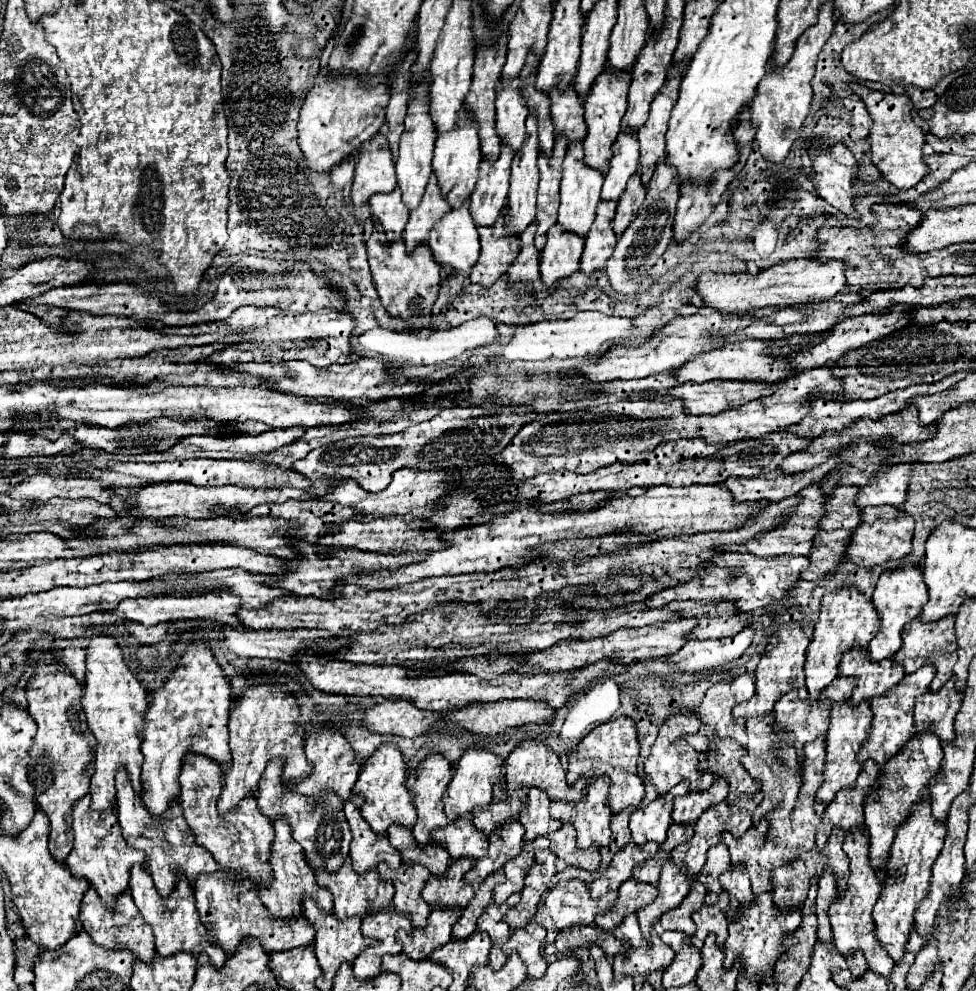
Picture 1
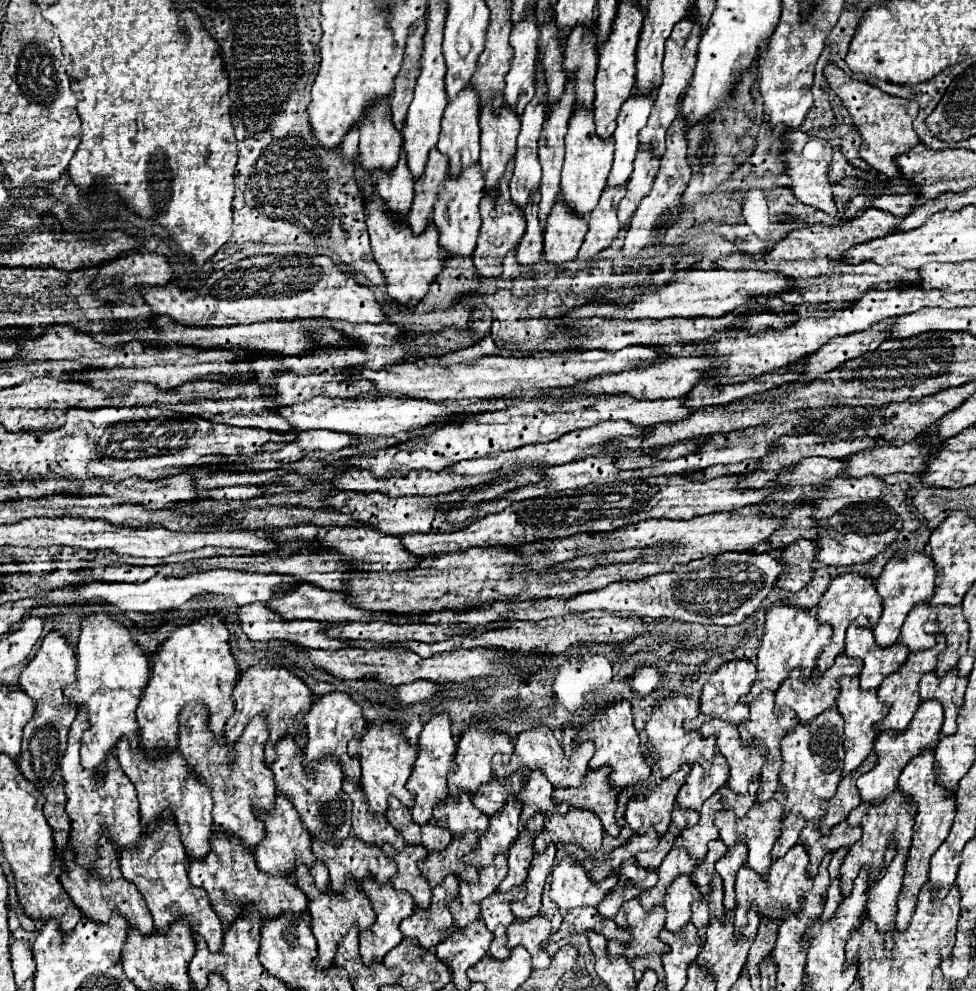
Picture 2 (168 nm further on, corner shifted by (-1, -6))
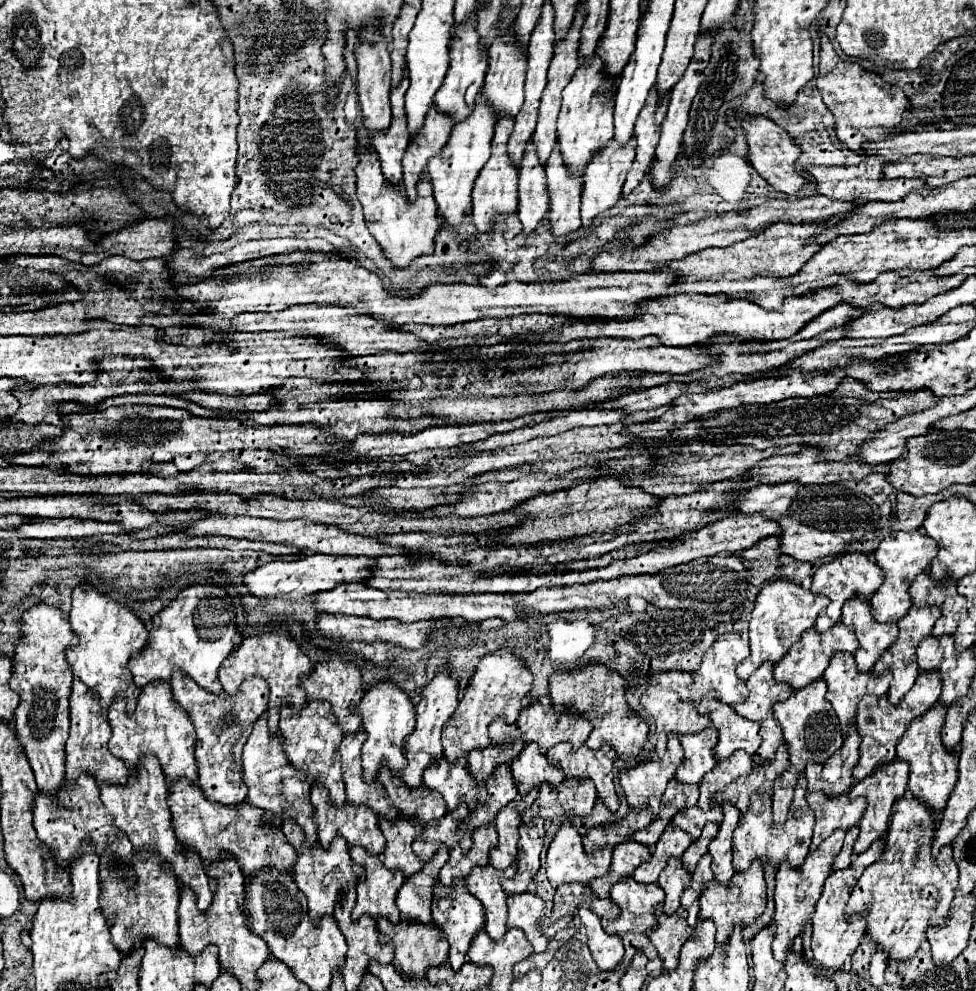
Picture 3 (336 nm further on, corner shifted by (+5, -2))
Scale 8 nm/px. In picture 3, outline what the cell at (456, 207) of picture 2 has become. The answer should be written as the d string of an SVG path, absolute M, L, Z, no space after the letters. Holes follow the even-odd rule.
M481 93L477 95L475 109L471 111L469 119L463 119L461 123L455 123L445 147L441 149L441 155L435 155L429 159L429 175L433 183L433 195L439 207L439 215L449 225L463 223L469 207L471 207L471 191L473 183L481 171L481 167L489 161L491 155L491 139L493 139L493 111L489 111L489 103L481 99Z

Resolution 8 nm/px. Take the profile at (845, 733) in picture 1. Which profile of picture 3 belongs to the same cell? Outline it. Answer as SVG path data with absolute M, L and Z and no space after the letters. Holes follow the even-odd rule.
M833 655L825 675L827 695L825 699L833 705L843 733L847 733L849 723L855 719L857 705L863 695L885 695L889 691L889 675L871 675L857 671L853 655Z

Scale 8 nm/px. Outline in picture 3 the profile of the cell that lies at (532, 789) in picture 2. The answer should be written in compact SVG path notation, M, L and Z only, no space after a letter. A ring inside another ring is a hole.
M527 743L517 759L511 765L513 781L523 797L531 787L539 787L543 781L551 787L557 787L565 777L557 763L549 763L549 759L541 753L537 743Z

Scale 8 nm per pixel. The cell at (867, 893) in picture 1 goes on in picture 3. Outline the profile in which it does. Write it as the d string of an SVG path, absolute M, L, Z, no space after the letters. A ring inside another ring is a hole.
M895 759L893 763L889 763L889 767L881 767L881 771L877 771L877 775L873 775L869 779L863 779L861 783L853 785L851 797L863 795L869 801L869 805L867 805L861 821L859 821L861 833L859 833L859 837L855 841L855 847L853 847L855 855L867 851L869 845L875 839L881 839L881 835L887 831L887 821L889 821L889 815L891 815L891 807L899 797L903 797L903 793L907 789L907 781L909 781L909 767L903 763L903 759Z

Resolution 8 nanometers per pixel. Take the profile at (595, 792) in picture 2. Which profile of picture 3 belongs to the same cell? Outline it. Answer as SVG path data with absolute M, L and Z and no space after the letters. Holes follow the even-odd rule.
M559 743L557 747L551 747L547 751L549 761L559 761L565 777L581 779L587 777L595 783L599 799L607 805L609 811L619 809L619 797L615 793L613 785L613 759L611 759L611 747L601 747L597 751L581 745L579 749L573 749L571 743Z

